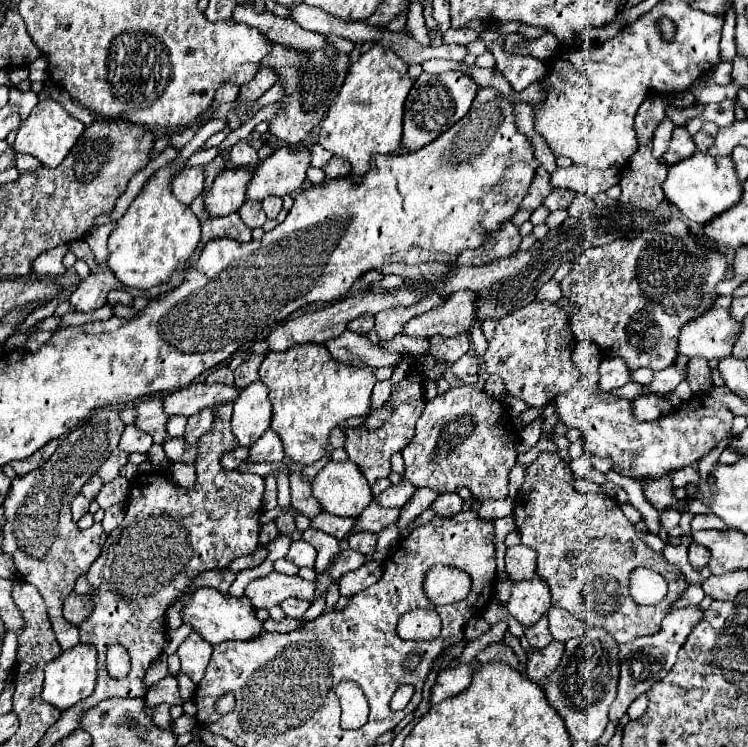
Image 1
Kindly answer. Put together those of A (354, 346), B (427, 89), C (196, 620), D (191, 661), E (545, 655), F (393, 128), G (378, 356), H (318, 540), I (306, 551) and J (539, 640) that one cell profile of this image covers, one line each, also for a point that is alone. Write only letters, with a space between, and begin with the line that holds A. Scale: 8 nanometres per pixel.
A G
B
C
D
E
F
H
I
J

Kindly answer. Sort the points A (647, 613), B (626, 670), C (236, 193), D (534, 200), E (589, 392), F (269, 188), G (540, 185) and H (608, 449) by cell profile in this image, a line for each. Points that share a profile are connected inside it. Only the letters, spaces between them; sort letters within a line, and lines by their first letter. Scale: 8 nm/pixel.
A
B
C
D G
E H
F

